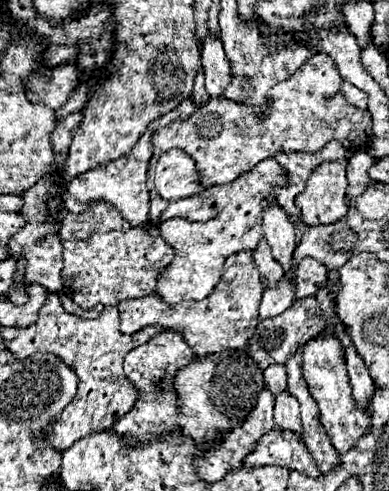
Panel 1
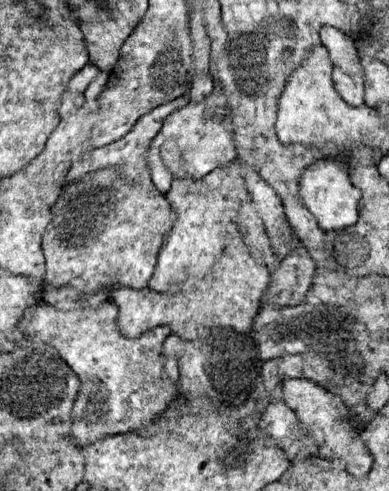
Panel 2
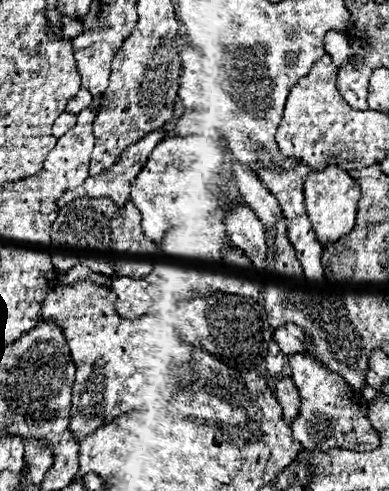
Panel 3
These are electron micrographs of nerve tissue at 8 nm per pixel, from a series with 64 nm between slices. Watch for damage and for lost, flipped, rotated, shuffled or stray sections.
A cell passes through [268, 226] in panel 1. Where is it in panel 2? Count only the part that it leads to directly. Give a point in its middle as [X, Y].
[265, 199]

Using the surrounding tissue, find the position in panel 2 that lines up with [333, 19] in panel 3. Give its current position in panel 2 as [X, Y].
[329, 13]

